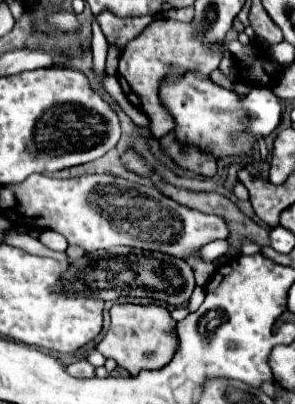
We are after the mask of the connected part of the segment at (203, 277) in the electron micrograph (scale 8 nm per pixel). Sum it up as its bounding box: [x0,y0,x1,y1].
[187,251,215,287]

